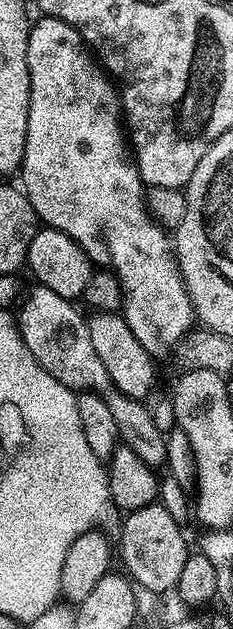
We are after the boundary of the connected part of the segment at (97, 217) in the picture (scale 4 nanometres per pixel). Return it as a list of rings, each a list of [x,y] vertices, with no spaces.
[[[40,16],[31,23],[28,31],[28,67],[30,68],[30,124],[26,128],[26,156],[22,160],[18,171],[19,185],[24,195],[30,200],[37,219],[45,227],[62,232],[70,236],[82,248],[82,252],[88,257],[88,261],[100,268],[110,268],[120,282],[120,296],[122,299],[122,313],[126,324],[130,324],[130,332],[134,332],[138,344],[146,348],[146,352],[152,355],[153,359],[160,360],[168,353],[173,353],[174,348],[179,347],[193,329],[197,321],[196,310],[192,307],[192,301],[188,295],[188,289],[184,283],[184,276],[180,271],[180,264],[176,259],[173,239],[169,231],[164,228],[153,217],[146,201],[146,187],[136,167],[136,160],[133,151],[130,149],[129,139],[126,137],[126,126],[122,121],[122,98],[114,85],[113,79],[109,77],[103,66],[94,57],[84,37],[70,24],[66,24],[61,18],[49,18]]]

